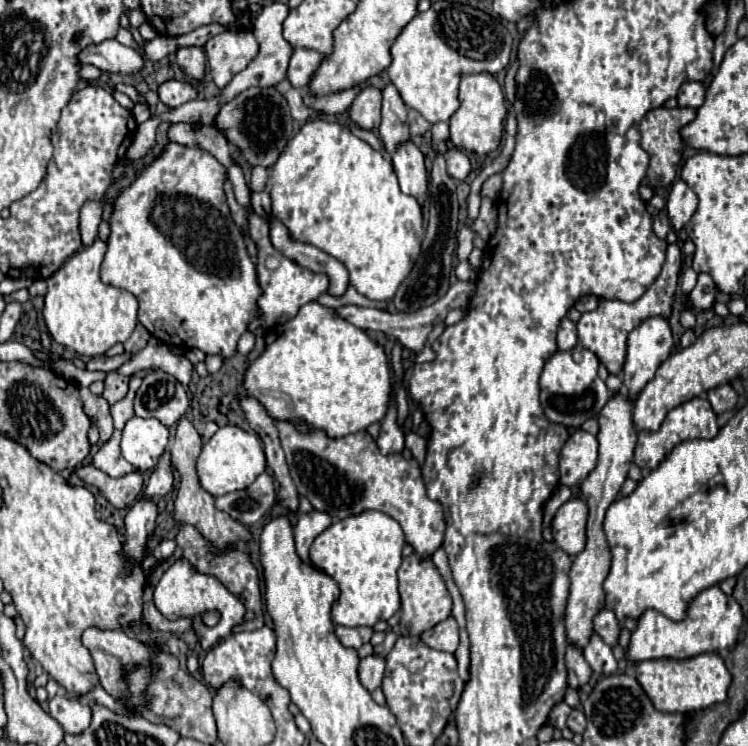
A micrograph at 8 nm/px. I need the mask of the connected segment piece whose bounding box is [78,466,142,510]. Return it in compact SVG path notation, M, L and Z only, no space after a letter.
M82 466L78 470L78 476L86 484L96 486L102 492L102 496L118 510L130 508L142 492L142 474L136 470L120 478L112 478L112 476L106 476L96 466Z

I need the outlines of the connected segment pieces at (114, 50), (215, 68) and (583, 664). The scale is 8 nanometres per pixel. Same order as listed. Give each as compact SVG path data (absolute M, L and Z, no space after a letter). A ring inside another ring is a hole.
M104 40L100 44L86 46L78 54L78 62L118 74L134 74L144 66L142 56L134 48L122 46L118 40Z
M218 34L206 42L210 72L218 88L224 88L258 56L256 38L229 38L229 35Z
M568 642L568 646L566 646L566 668L568 668L568 684L572 688L578 688L590 680L592 670L590 670L582 650L578 646L574 646L572 642Z

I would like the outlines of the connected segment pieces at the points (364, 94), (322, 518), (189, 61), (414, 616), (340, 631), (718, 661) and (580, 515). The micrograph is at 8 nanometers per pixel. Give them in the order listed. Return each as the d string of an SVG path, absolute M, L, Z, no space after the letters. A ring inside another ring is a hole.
M362 88L350 108L350 118L364 130L376 130L380 126L380 102L382 92L378 88Z
M318 510L298 516L298 522L294 526L294 542L296 542L296 554L300 556L302 562L308 562L308 548L312 546L314 538L322 534L330 524L332 518Z
M186 48L186 50L178 50L176 52L176 60L180 64L180 68L194 76L194 78L202 78L204 76L204 64L206 64L206 58L204 58L204 50L202 48Z
M410 554L402 560L402 566L398 570L398 590L402 598L400 608L400 626L410 636L420 636L422 632L434 628L438 622L446 620L452 612L452 598L448 594L448 588L432 564L432 560L418 560L416 554Z
M336 626L336 636L346 648L358 650L362 644L366 644L372 638L370 628L346 628L346 626Z
M716 652L700 654L688 660L646 660L636 664L636 680L652 700L658 712L692 712L698 708L708 708L716 702L726 700L732 676L724 660Z
M582 498L568 500L566 504L560 506L560 510L554 516L552 522L554 542L570 556L580 554L586 544L586 518L588 506L586 500Z

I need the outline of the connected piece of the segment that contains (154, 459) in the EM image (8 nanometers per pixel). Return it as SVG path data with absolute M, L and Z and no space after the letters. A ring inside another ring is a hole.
M132 418L122 430L122 456L142 472L154 470L168 448L168 428L160 420Z

